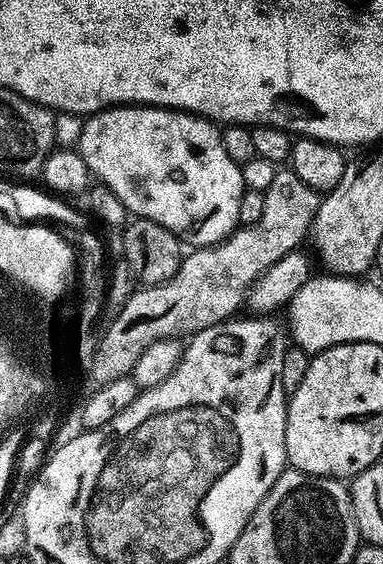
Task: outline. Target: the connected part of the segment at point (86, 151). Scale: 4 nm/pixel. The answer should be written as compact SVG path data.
M119 105L104 109L100 113L91 113L83 120L82 134L78 140L76 152L84 159L84 163L88 163L91 174L101 184L109 187L116 195L116 199L120 199L120 203L124 203L127 214L133 215L135 218L143 217L152 223L160 223L160 227L168 227L168 231L175 233L178 240L187 246L213 247L219 241L226 240L238 225L240 199L244 192L242 167L232 163L232 159L228 159L228 151L224 151L219 126L213 121L207 121L204 117L196 117L192 113L184 113L181 109L159 109L149 105Z

